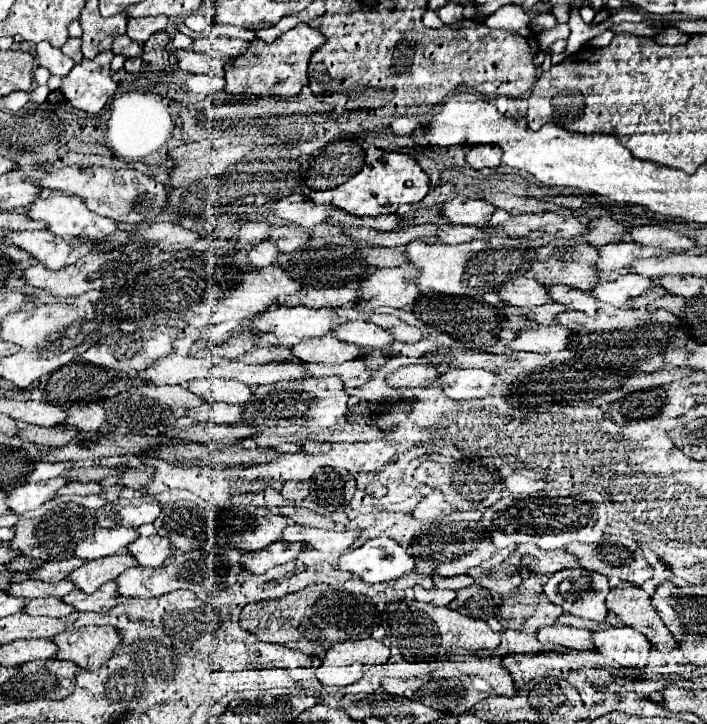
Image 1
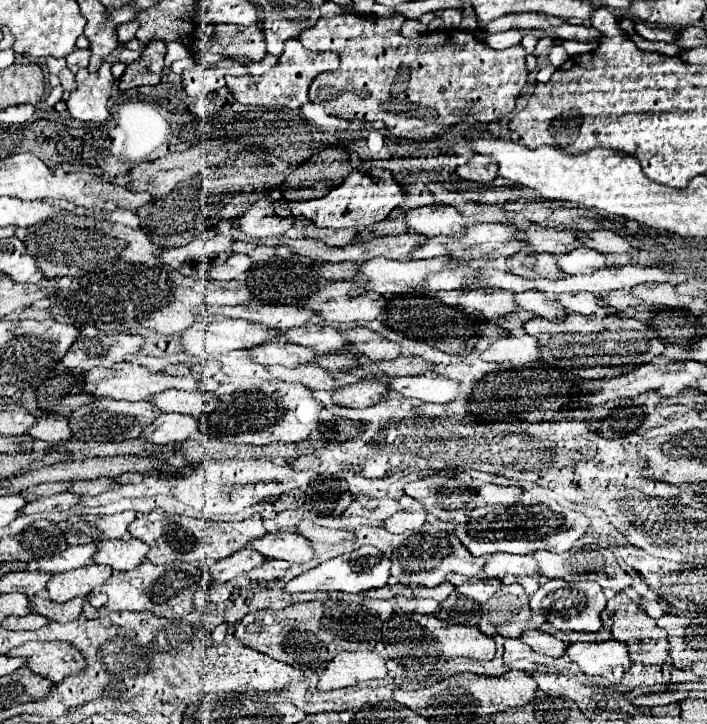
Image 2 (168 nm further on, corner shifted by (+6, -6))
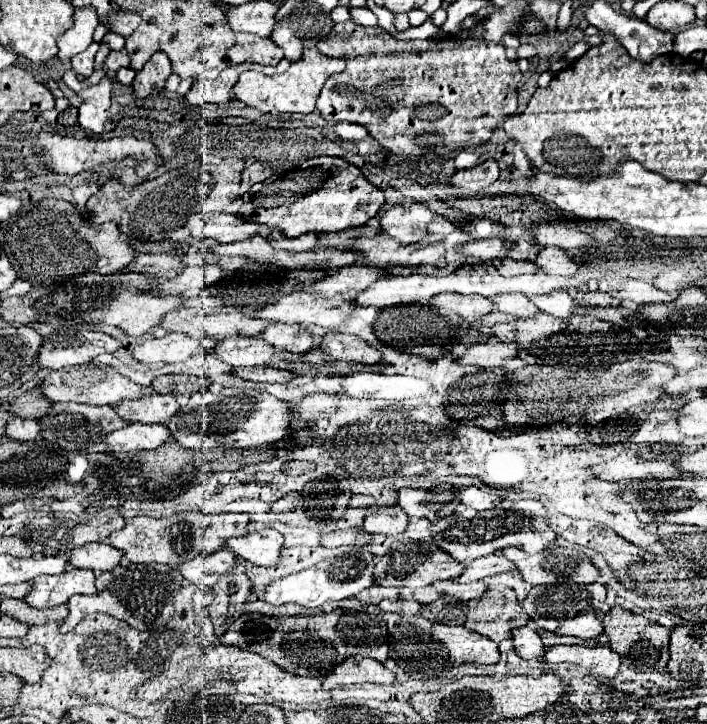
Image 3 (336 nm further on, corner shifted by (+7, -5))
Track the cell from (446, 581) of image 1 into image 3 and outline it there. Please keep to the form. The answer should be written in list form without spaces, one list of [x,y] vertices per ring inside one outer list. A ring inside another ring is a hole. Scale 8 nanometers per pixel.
[[[426,586],[420,590],[410,590],[410,588],[400,588],[400,596],[402,598],[412,598],[420,604],[432,604],[434,600],[438,600],[442,594],[434,588],[434,586]]]

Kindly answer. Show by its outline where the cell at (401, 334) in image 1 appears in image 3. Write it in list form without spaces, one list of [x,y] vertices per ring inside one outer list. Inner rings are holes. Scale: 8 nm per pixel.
[[[328,332],[320,348],[332,356],[334,360],[344,360],[344,362],[360,362],[360,364],[376,364],[380,362],[382,354],[380,350],[372,348],[368,342],[354,334],[342,334],[342,332]]]

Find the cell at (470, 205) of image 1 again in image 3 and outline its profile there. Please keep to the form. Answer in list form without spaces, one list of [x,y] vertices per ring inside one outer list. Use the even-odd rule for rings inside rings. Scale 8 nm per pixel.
[[[422,202],[396,204],[380,216],[380,228],[394,240],[402,244],[412,244],[430,236],[426,226],[434,218],[438,218],[438,214],[432,212],[428,204]]]

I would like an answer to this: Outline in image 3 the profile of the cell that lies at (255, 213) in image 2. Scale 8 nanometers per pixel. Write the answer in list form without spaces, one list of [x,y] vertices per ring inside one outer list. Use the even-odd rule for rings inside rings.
[[[192,214],[186,222],[190,234],[194,238],[214,238],[218,242],[238,242],[252,238],[260,232],[260,224],[252,224],[250,220],[240,220],[236,214]]]

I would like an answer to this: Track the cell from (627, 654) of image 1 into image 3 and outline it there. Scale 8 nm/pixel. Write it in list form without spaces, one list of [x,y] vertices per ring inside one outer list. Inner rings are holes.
[[[552,646],[544,654],[550,664],[570,662],[588,668],[592,674],[614,678],[620,670],[620,654],[608,646]]]

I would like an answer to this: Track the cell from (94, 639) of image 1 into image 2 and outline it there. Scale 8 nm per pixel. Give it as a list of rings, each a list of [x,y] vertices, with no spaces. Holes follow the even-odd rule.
[[[29,641],[25,645],[13,647],[7,657],[25,657],[27,667],[53,683],[59,683],[63,677],[79,673],[85,665],[83,657],[65,641]]]

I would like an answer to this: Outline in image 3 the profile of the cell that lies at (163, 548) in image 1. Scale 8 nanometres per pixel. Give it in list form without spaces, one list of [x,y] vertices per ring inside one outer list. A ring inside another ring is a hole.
[[[90,542],[84,544],[80,548],[76,548],[70,554],[70,564],[74,568],[90,568],[90,570],[112,570],[120,564],[124,552],[120,552],[118,548],[112,548],[106,542]]]

